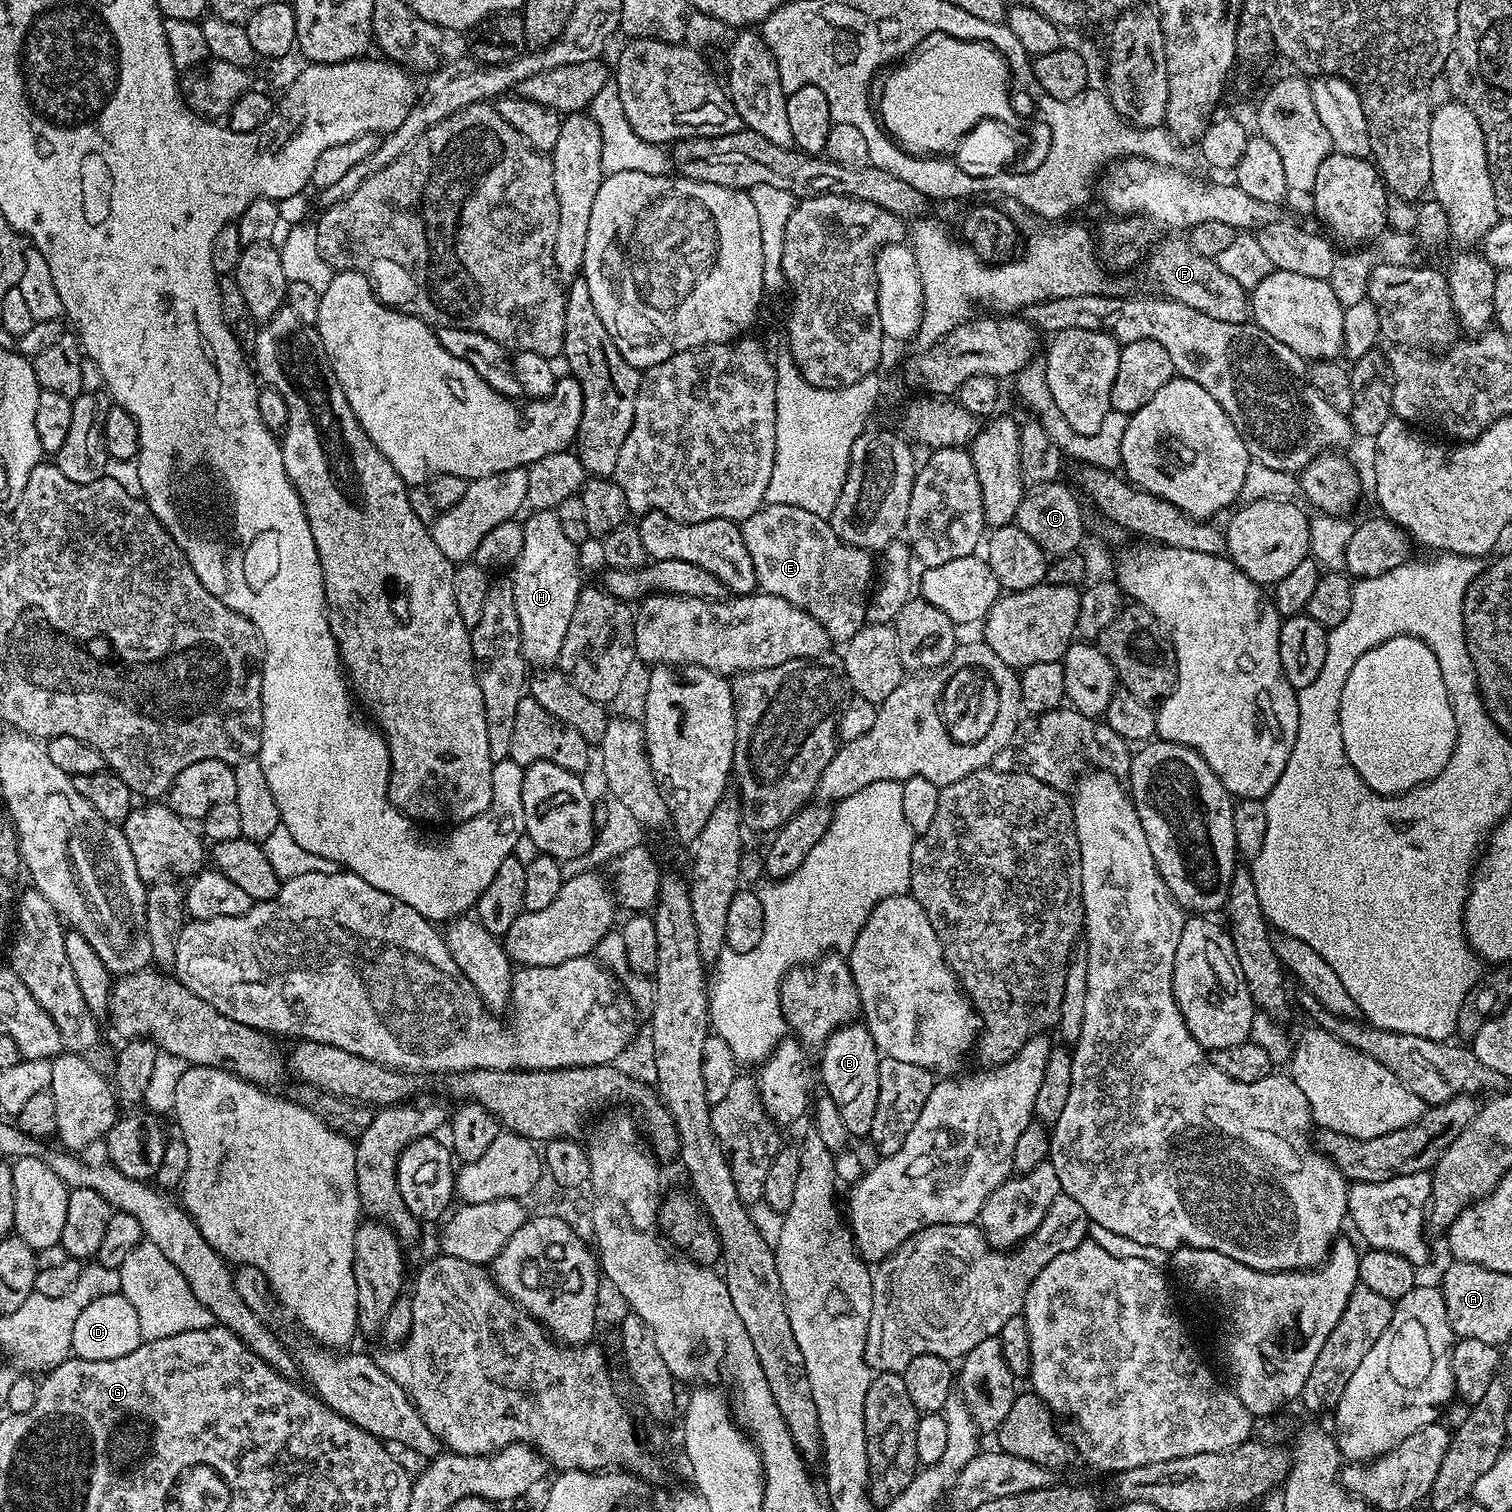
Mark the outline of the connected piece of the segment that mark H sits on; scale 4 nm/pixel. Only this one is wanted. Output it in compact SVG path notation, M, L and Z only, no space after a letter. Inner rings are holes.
M536 510L531 513L529 520L523 521L524 533L522 534L522 554L518 554L516 563L510 572L510 579L514 586L514 606L518 610L518 626L520 627L520 645L524 651L525 661L529 665L540 664L536 666L552 666L559 661L560 651L562 650L562 642L566 638L566 630L570 630L570 618L574 615L574 606L578 602L578 594L582 587L580 581L580 551L581 549L574 542L570 542L570 538L566 538L566 533L562 531L562 525L558 523L555 511L552 510Z

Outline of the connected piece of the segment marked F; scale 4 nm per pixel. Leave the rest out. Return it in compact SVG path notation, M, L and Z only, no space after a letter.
M1161 239L1148 252L1147 262L1149 278L1161 288L1159 291L1167 299L1182 302L1186 306L1190 306L1190 310L1199 310L1201 314L1207 314L1210 318L1218 318L1218 322L1249 323L1249 293L1238 282L1234 282L1234 278L1230 278L1230 274L1225 274L1217 266L1213 257L1198 254L1198 250L1194 250L1188 245L1187 239Z

